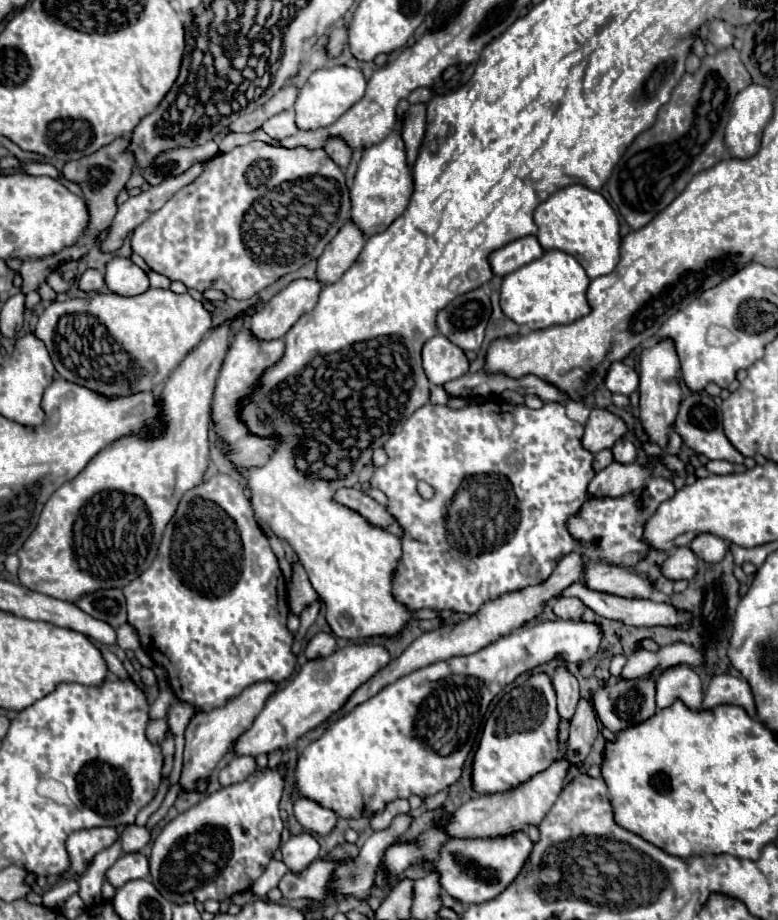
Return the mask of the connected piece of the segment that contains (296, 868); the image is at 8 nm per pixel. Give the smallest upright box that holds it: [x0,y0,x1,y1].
[281,834,320,872]

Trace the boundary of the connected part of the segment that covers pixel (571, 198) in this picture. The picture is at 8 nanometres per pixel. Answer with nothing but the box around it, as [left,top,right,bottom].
[535,186,619,278]

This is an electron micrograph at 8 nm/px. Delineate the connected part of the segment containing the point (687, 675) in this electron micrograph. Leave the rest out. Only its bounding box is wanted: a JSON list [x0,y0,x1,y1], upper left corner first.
[657,664,703,710]

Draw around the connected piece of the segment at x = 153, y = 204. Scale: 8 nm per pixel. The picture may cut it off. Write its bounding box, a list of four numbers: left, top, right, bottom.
[101,162,207,252]

